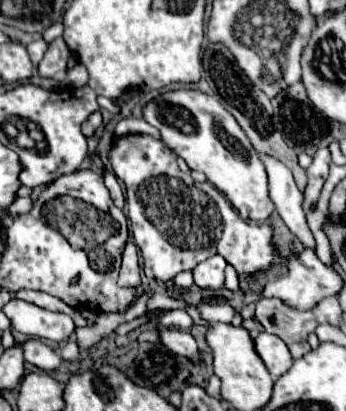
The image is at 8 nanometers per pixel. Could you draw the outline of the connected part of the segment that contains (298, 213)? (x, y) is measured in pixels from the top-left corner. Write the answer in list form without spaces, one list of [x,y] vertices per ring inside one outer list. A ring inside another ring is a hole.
[[[262,156],[262,162],[266,164],[268,170],[268,184],[270,184],[270,198],[276,204],[284,224],[290,228],[290,232],[308,248],[316,250],[316,240],[312,230],[308,228],[306,222],[306,212],[304,212],[304,194],[298,190],[290,170],[278,162],[276,158]]]

